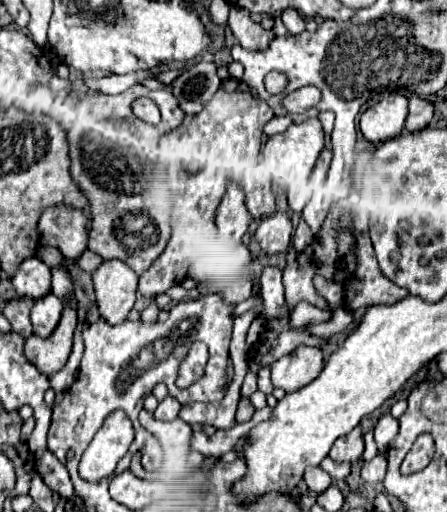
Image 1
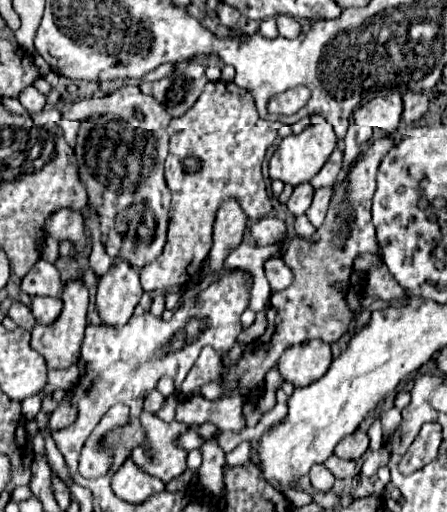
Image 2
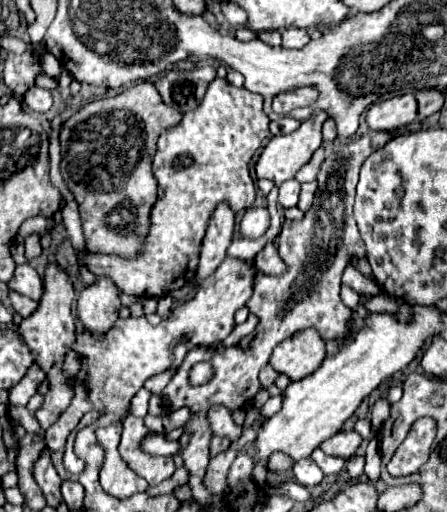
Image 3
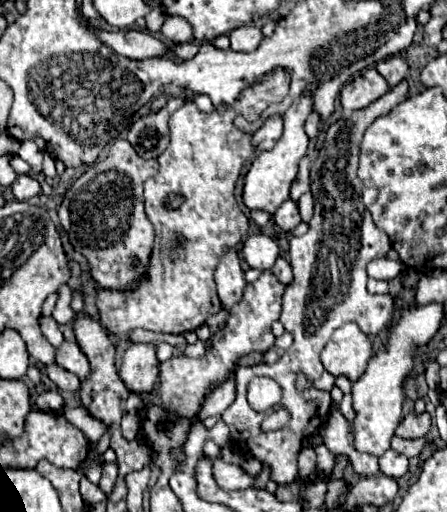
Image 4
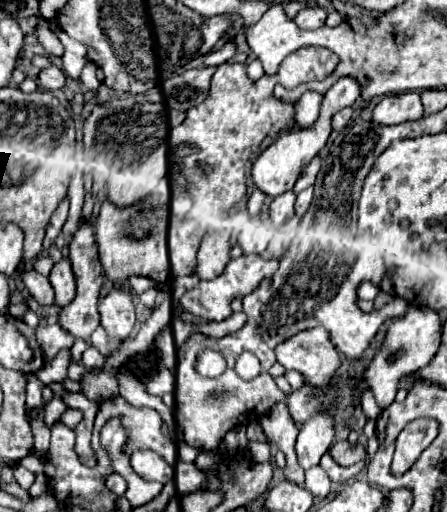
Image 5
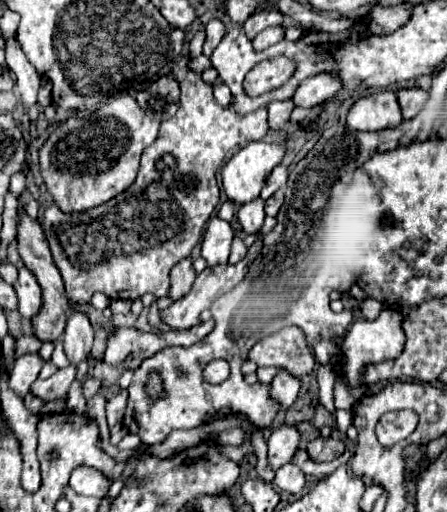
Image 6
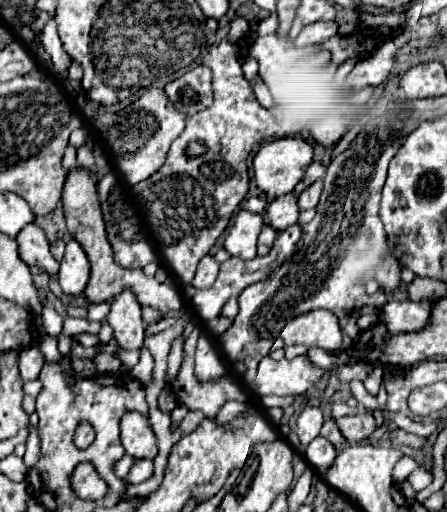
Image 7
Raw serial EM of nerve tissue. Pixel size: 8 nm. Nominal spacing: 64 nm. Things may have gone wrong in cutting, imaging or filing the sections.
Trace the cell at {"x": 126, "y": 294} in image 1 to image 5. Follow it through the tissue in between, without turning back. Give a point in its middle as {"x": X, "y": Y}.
{"x": 116, "y": 308}

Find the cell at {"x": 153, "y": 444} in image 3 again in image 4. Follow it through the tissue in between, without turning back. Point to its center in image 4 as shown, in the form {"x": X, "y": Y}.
{"x": 234, "y": 477}

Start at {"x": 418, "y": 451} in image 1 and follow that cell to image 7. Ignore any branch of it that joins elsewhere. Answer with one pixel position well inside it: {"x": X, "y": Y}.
{"x": 424, "y": 401}

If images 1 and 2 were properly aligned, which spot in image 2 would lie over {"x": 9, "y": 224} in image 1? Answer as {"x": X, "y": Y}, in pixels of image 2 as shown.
{"x": 21, "y": 225}

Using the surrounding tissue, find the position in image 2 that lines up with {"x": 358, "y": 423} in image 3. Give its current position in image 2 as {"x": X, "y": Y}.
{"x": 368, "y": 425}

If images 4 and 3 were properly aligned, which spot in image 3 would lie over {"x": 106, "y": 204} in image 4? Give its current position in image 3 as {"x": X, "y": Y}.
{"x": 111, "y": 142}

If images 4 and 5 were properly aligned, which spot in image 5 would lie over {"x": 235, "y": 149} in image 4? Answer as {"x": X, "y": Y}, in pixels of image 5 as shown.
{"x": 266, "y": 118}

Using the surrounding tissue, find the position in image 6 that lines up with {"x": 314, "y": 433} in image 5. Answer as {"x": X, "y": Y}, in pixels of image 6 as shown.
{"x": 286, "y": 430}

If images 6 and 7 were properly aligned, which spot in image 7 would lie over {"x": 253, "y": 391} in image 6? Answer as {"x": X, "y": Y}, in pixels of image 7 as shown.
{"x": 280, "y": 370}

